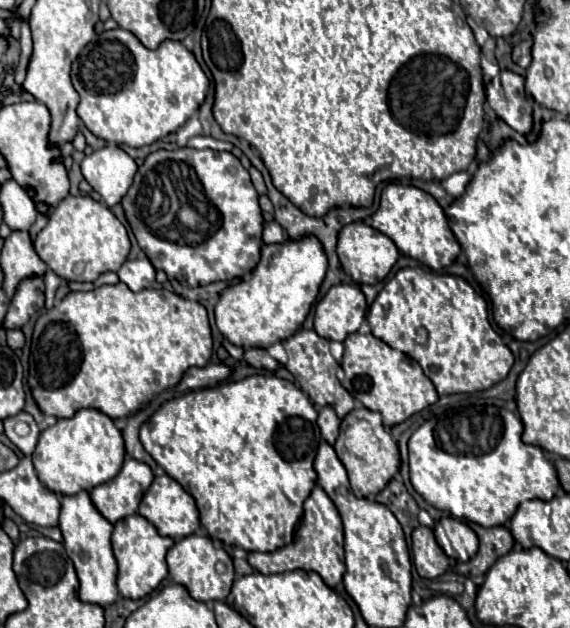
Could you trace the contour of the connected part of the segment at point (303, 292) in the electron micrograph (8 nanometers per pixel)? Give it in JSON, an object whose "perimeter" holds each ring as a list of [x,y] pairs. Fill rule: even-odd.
{"perimeter":[[[314,236],[264,246],[252,280],[242,280],[222,292],[214,310],[218,330],[234,346],[242,348],[268,348],[274,342],[290,338],[306,320],[326,276],[326,268],[326,254]]]}

